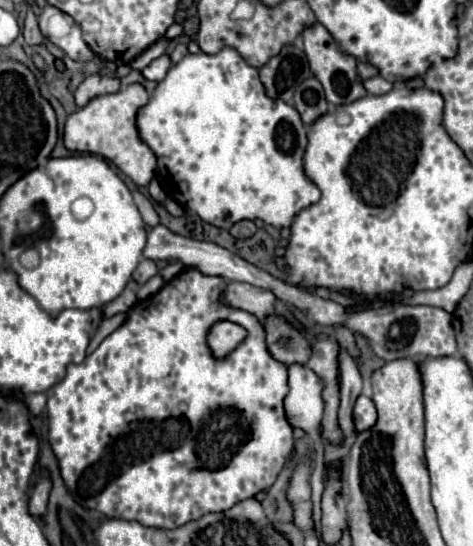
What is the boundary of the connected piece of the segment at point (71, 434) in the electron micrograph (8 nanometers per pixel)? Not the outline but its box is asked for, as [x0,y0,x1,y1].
[48,269,294,529]

